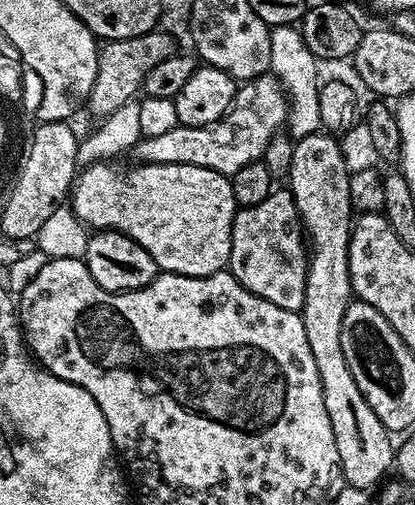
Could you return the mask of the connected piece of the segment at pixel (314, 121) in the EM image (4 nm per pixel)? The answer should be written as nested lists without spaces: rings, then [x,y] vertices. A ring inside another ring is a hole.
[[[282,25],[271,28],[271,74],[283,85],[288,96],[288,121],[287,132],[293,140],[313,135],[321,130],[324,117],[320,113],[319,91],[320,78],[318,79],[319,60],[306,47],[299,28],[291,25]]]

